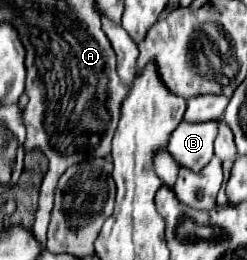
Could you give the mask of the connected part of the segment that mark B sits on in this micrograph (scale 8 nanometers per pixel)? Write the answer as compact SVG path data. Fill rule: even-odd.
M220 119L188 123L182 121L170 135L168 149L182 167L202 169L214 155L214 139L218 135Z

